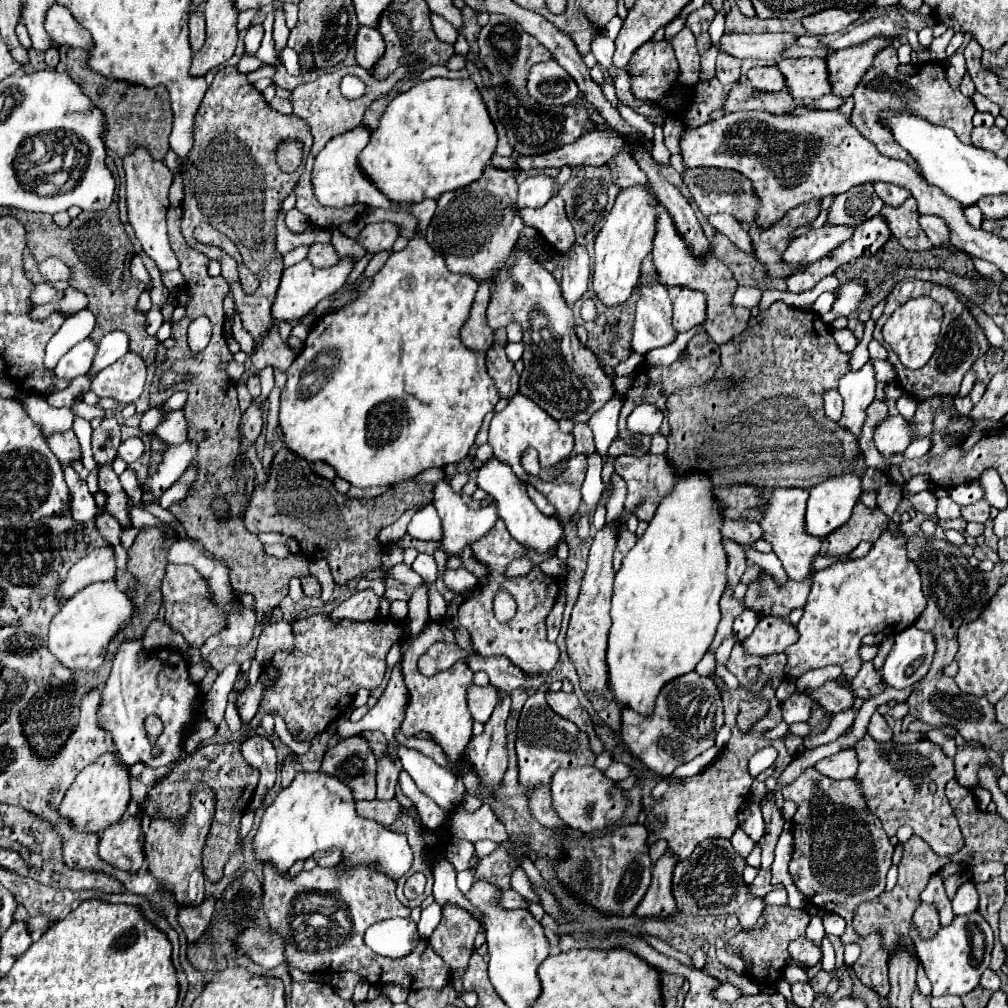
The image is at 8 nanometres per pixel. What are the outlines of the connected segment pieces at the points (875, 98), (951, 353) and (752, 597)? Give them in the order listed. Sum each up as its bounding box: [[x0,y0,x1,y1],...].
[[852,48,974,168],[874,278,990,400],[742,570,812,618]]

